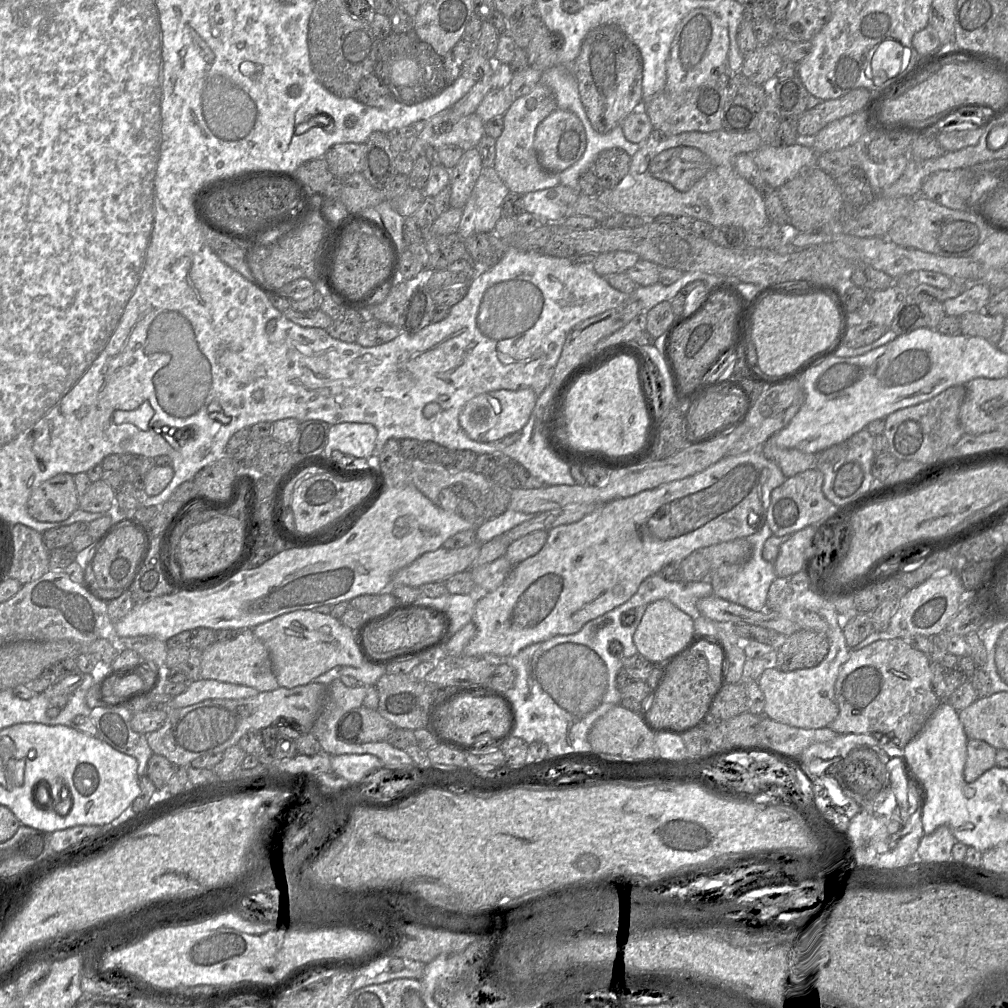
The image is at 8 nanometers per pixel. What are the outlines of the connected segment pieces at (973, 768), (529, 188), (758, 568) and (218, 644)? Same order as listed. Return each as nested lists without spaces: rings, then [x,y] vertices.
[[[969,739],[967,742],[967,758],[964,767],[964,780],[974,782],[987,770],[996,765],[997,750],[981,740]]]
[[[537,84],[529,94],[514,100],[503,115],[503,131],[496,139],[493,168],[510,193],[522,196],[560,184],[559,174],[547,172],[541,167],[533,146],[538,125],[556,109],[557,103],[551,89]]]
[[[765,525],[756,533],[745,538],[753,547],[751,558],[727,583],[721,583],[713,594],[719,598],[759,612],[766,609],[769,587],[777,578],[774,563],[762,556],[763,546],[772,531]]]
[[[243,629],[236,637],[229,640],[216,640],[202,650],[200,677],[253,687],[259,692],[272,691],[279,687],[272,671],[269,652],[255,636],[253,629]]]

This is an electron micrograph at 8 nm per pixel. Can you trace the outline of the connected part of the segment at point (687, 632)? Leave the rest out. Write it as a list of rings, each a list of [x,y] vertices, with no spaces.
[[[661,599],[650,603],[637,626],[633,641],[639,654],[654,664],[678,651],[693,638],[696,631],[693,619],[668,600]]]

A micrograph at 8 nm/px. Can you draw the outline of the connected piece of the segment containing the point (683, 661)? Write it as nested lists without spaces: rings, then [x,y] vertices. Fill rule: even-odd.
[[[702,641],[692,650],[675,659],[666,669],[653,704],[648,712],[655,726],[684,728],[695,724],[707,711],[720,685],[723,650],[714,643]]]

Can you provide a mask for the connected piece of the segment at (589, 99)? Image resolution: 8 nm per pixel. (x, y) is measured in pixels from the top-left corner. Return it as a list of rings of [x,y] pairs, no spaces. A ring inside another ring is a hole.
[[[601,25],[590,31],[572,64],[579,96],[592,128],[606,134],[643,106],[643,59],[637,45],[616,25]]]

